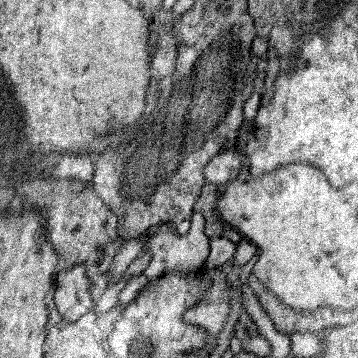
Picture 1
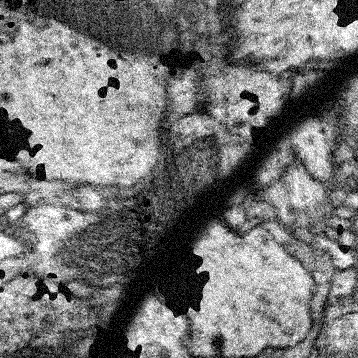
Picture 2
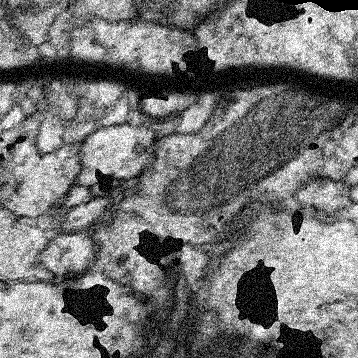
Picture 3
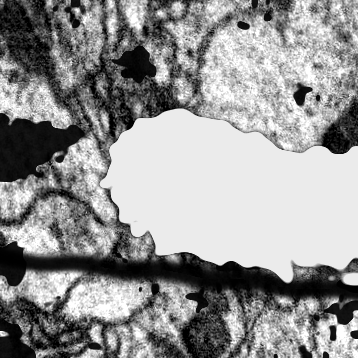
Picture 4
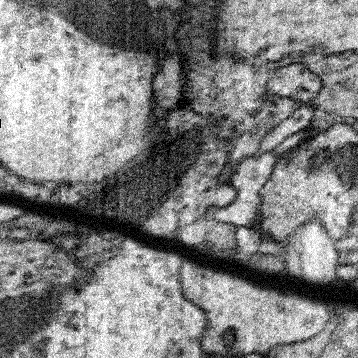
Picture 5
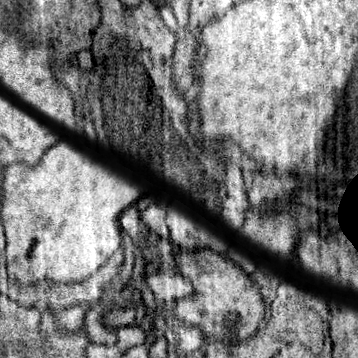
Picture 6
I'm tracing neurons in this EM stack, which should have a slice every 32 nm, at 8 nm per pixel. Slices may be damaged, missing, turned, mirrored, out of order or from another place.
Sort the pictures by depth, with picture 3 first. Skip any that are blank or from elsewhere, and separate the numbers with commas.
3, 6, 1, 2, 5, 4

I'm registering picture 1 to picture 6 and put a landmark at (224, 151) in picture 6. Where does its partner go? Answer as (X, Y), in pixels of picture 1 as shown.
(119, 127)

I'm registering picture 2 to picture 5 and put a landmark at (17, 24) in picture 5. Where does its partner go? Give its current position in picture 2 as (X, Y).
(22, 28)

